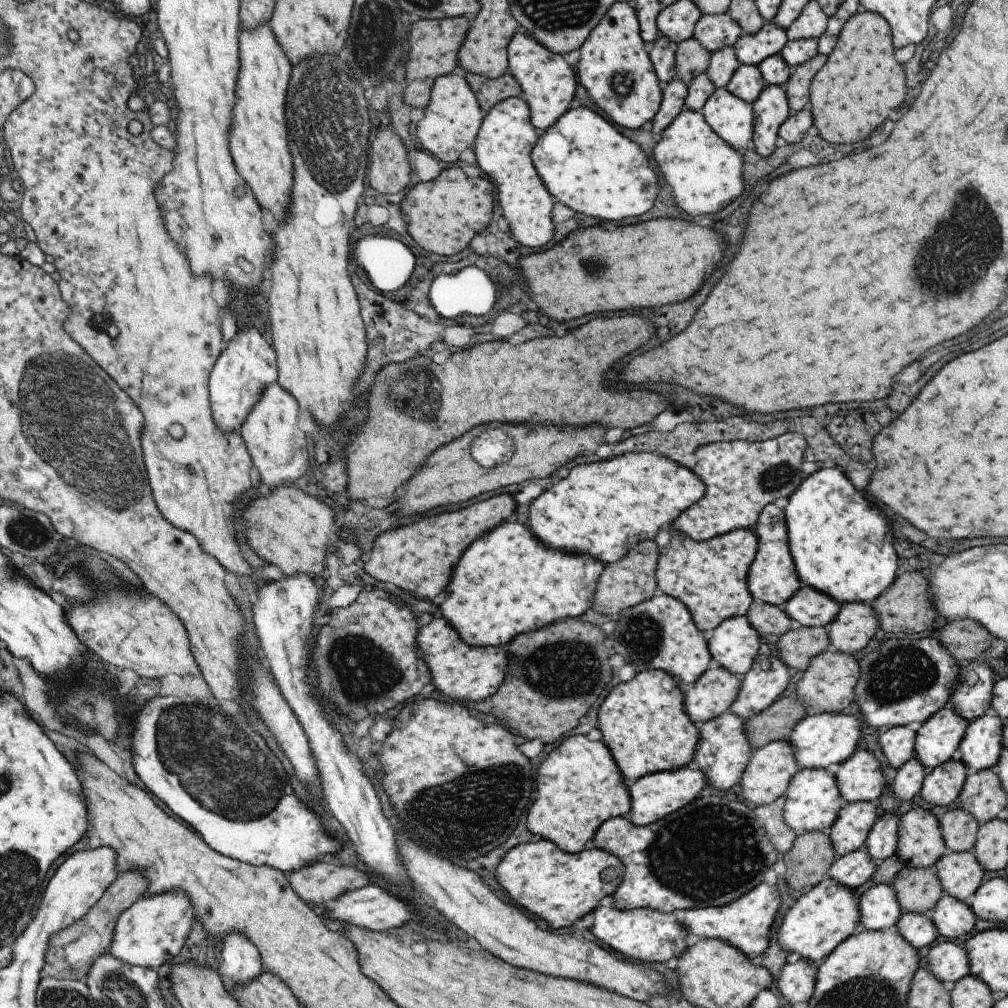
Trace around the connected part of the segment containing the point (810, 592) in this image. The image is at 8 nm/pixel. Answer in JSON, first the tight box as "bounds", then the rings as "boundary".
{"bounds":[783,584,840,628],"boundary":[[[803,584],[783,608],[796,626],[827,628],[840,606],[829,595]]]}

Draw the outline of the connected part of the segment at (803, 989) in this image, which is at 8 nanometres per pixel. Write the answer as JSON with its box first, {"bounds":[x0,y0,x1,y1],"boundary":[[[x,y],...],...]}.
{"bounds":[777,959,817,1004],"boundary":[[[799,959],[793,964],[787,963],[777,978],[779,992],[789,1004],[808,1001],[815,986],[817,963]]]}

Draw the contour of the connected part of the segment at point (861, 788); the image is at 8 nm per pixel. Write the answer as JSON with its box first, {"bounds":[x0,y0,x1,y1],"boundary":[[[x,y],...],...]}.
{"bounds":[832,749,889,804],"boundary":[[[865,749],[855,750],[832,770],[844,804],[857,801],[876,802],[883,788],[889,786],[885,783],[879,761]]]}

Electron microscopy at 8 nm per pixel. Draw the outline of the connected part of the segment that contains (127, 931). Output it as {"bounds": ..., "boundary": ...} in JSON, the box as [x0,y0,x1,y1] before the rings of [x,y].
{"bounds":[109,890,195,970],"boundary":[[[185,890],[144,895],[120,916],[109,953],[113,953],[124,963],[158,970],[165,962],[169,963],[181,954],[191,934],[195,917],[195,905],[189,900]]]}

